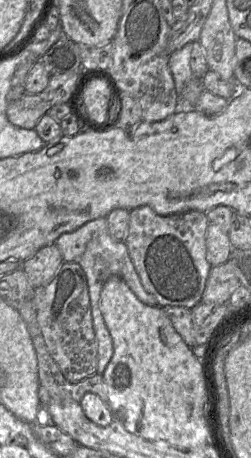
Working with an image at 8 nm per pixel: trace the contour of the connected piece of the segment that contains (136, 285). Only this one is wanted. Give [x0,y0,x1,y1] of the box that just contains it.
[55,217,159,375]

